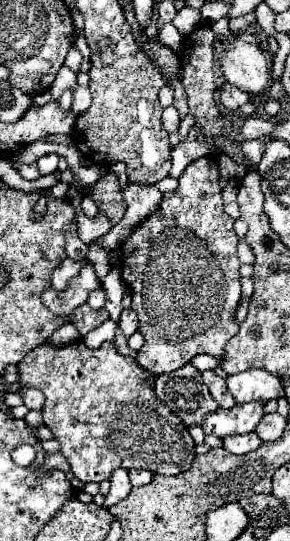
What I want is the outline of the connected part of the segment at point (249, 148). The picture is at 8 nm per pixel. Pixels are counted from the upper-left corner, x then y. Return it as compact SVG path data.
M253 141L253 145L243 143L243 147L241 147L241 151L243 151L245 159L249 159L249 163L251 163L253 167L257 167L257 165L259 165L261 155L263 155L263 149L265 149L265 145L263 145L261 141Z

